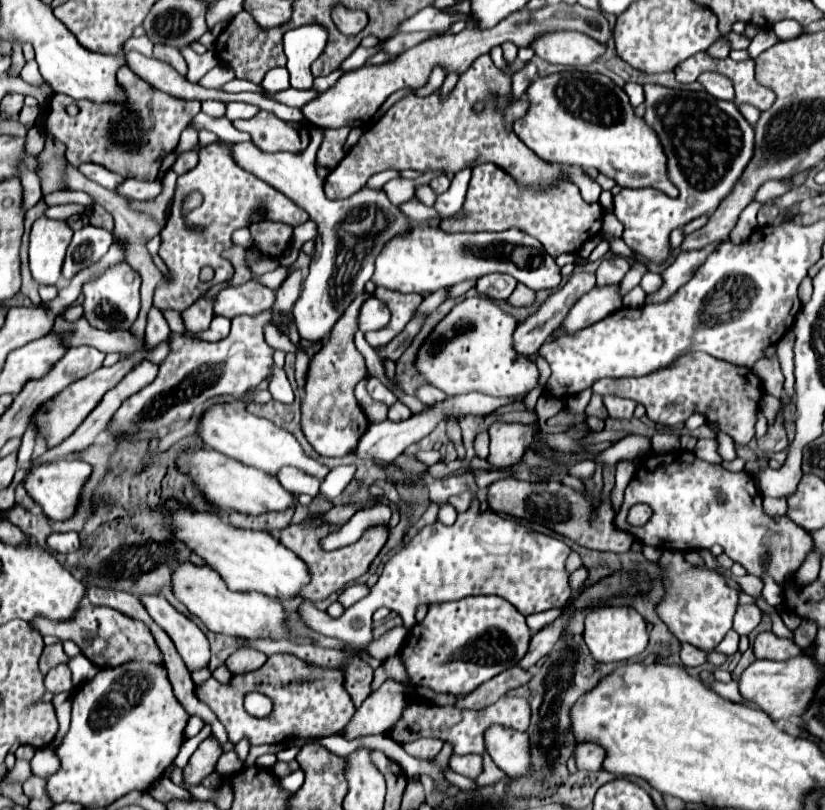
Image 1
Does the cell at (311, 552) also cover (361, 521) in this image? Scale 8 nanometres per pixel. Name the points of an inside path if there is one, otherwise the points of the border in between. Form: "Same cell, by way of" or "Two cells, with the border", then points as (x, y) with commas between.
Two cells, with the border (331, 531), (329, 534), (324, 534), (320, 540), (320, 546), (325, 551), (334, 551), (341, 547), (352, 545), (363, 536), (363, 533), (380, 526)

